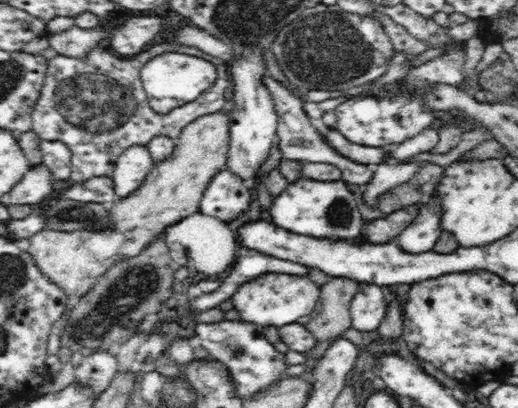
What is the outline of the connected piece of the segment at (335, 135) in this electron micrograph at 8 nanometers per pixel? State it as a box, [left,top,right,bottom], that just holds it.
[321,127,386,165]

